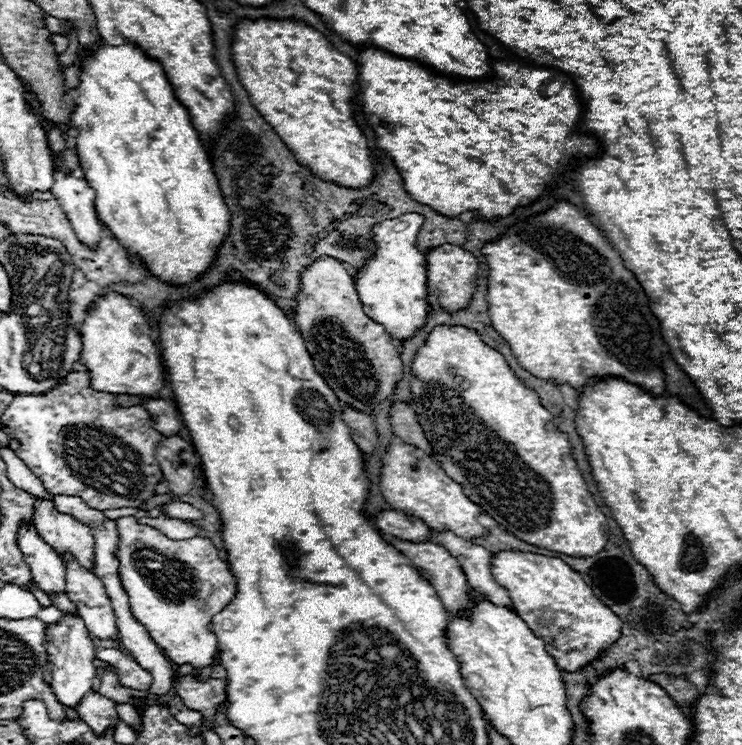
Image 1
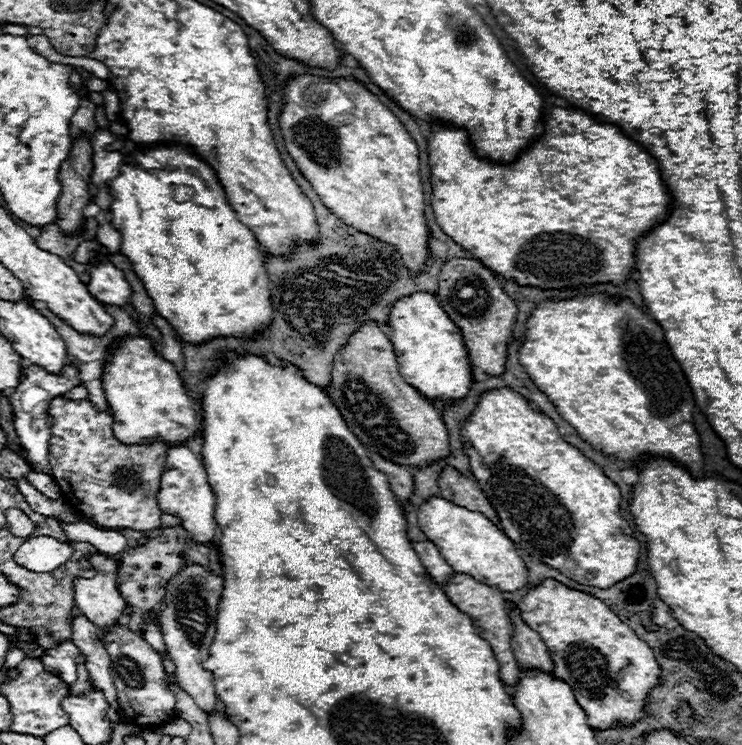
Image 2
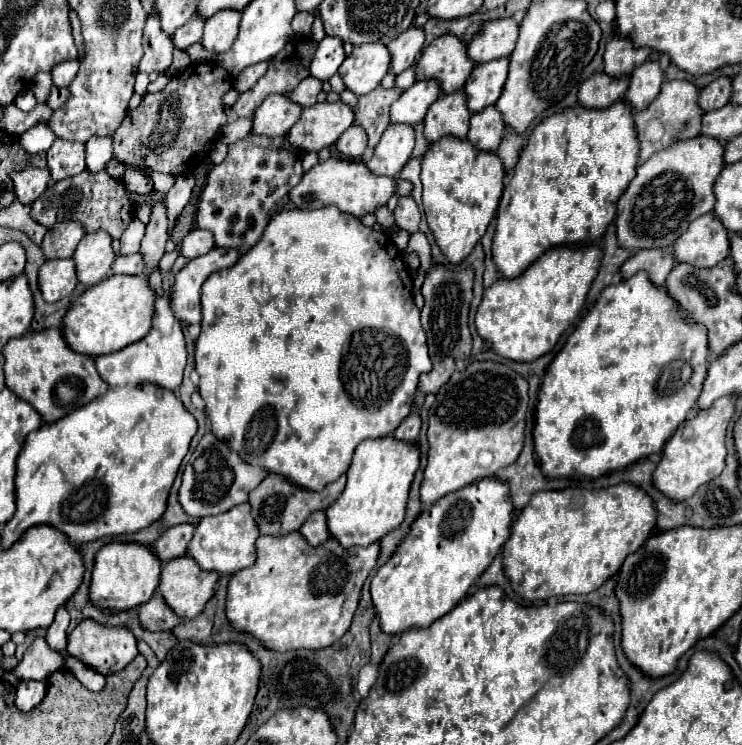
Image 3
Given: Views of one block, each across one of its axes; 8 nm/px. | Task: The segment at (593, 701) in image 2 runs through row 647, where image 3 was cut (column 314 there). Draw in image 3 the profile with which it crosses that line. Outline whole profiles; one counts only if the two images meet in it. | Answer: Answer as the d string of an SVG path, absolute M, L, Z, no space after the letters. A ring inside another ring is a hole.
M294 530L280 536L258 538L258 560L254 566L236 572L228 584L226 616L236 630L250 632L264 646L274 650L296 650L296 648L326 648L340 640L350 628L352 616L360 602L362 584L370 570L376 566L380 556L380 540L366 548L344 548L334 538L328 538L320 546L310 546L304 536Z

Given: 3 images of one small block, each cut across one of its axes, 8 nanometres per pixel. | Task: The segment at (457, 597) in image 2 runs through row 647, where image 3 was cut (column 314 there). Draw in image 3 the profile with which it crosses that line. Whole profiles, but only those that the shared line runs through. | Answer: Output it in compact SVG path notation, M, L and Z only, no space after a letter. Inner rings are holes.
M268 474L264 478L264 482L250 494L252 516L258 522L260 534L286 534L286 532L298 530L314 510L326 510L342 494L344 484L346 484L346 474L342 474L336 482L328 484L324 490L312 492L312 490L292 484L290 480L286 480L280 474Z

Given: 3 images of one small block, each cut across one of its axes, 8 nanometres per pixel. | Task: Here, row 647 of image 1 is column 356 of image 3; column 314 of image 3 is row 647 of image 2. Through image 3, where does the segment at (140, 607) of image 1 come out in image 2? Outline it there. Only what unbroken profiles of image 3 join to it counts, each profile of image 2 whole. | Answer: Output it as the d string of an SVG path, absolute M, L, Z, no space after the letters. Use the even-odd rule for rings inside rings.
M188 562L176 576L170 578L164 592L164 608L158 612L158 626L164 638L164 646L176 666L176 678L180 688L194 698L194 702L210 714L218 706L214 692L214 676L202 666L208 656L210 642L214 640L214 620L218 612L218 600L222 594L222 576L204 570L200 564Z

